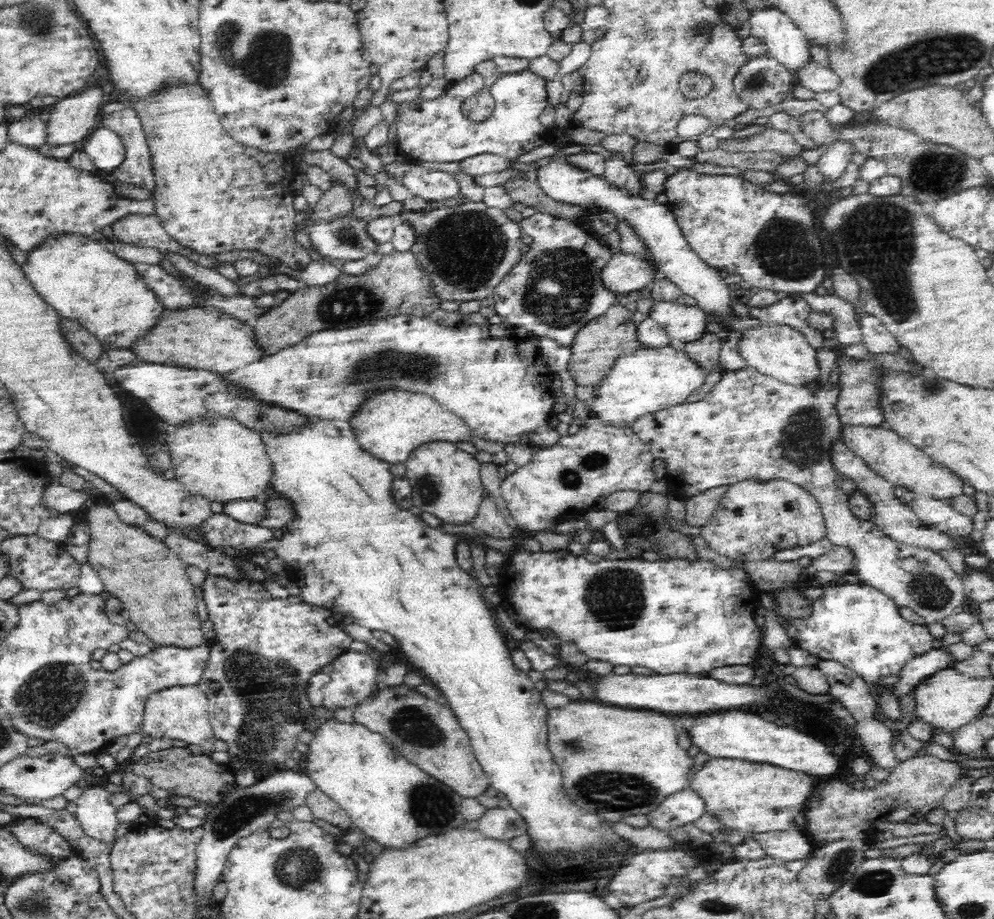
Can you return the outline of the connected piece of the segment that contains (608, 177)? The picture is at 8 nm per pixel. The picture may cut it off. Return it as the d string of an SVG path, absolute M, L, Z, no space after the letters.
M619 152L612 153L606 159L602 177L610 186L630 196L642 196L642 190L644 190L644 186L640 184L642 174L636 171L624 158Z

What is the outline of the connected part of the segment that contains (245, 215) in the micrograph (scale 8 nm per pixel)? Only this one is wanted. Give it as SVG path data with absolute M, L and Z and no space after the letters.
M199 81L164 83L158 90L140 98L126 91L115 91L114 96L113 102L132 108L140 118L154 173L154 213L170 236L207 256L246 249L274 257L298 272L310 265L310 252L296 241L293 230L296 212L292 204L294 193L290 187L300 169L291 152L266 152L234 140L223 128L214 102Z

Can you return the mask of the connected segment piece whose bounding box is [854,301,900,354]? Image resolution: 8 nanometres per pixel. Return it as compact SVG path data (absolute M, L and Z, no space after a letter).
M857 301L856 311L860 313L863 343L873 354L900 354L900 343L897 338L878 319L859 310Z

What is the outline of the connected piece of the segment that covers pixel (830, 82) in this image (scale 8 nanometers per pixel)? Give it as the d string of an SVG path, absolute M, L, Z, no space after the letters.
M814 60L800 65L795 76L797 84L814 92L834 90L839 85L836 71Z

